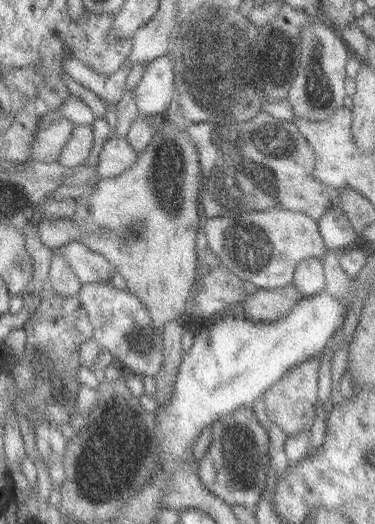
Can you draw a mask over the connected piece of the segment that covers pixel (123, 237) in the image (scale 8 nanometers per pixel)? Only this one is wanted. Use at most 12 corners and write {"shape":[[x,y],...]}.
{"shape":[[163,128],[39,221],[102,256],[159,332],[196,276],[196,146]]}

